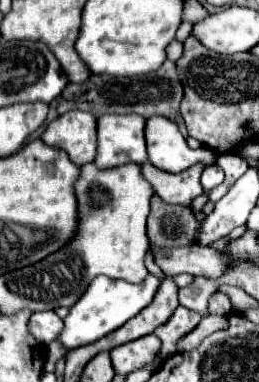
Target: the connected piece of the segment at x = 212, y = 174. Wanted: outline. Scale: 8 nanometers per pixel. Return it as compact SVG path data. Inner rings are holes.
M210 165L208 169L204 169L202 173L202 185L204 185L204 191L216 187L216 183L220 183L224 179L224 171L216 165Z

